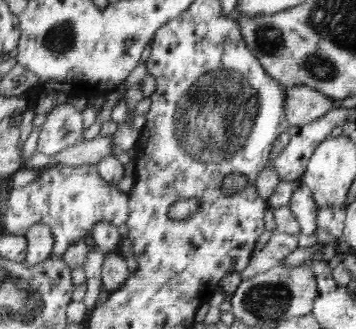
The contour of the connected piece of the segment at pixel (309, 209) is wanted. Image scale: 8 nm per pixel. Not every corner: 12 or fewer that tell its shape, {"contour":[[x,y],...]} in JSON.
{"contour":[[302,180],[288,206],[301,233],[314,236],[316,205],[313,193]]}

